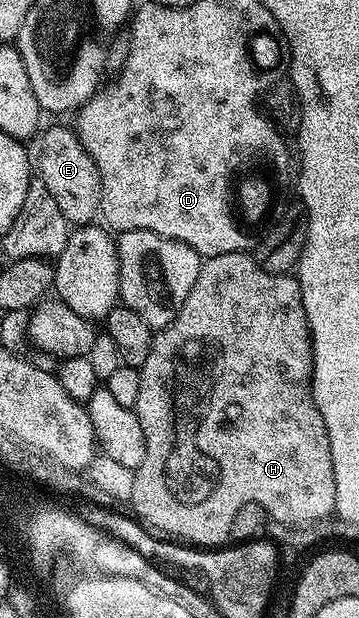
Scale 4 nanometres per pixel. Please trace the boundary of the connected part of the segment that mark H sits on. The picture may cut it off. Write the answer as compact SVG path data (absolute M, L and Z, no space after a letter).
M247 252L204 257L199 263L197 280L189 296L185 296L185 304L181 304L174 320L152 337L149 356L145 356L145 364L139 370L141 392L137 392L137 404L133 409L141 420L141 432L145 432L145 460L141 460L141 464L134 470L135 479L129 501L134 517L152 531L195 548L222 547L231 538L233 516L241 504L261 504L268 519L281 521L282 524L302 524L332 517L337 500L337 480L333 476L333 452L329 448L327 425L313 400L312 372L311 329L305 316L298 277L265 272Z

